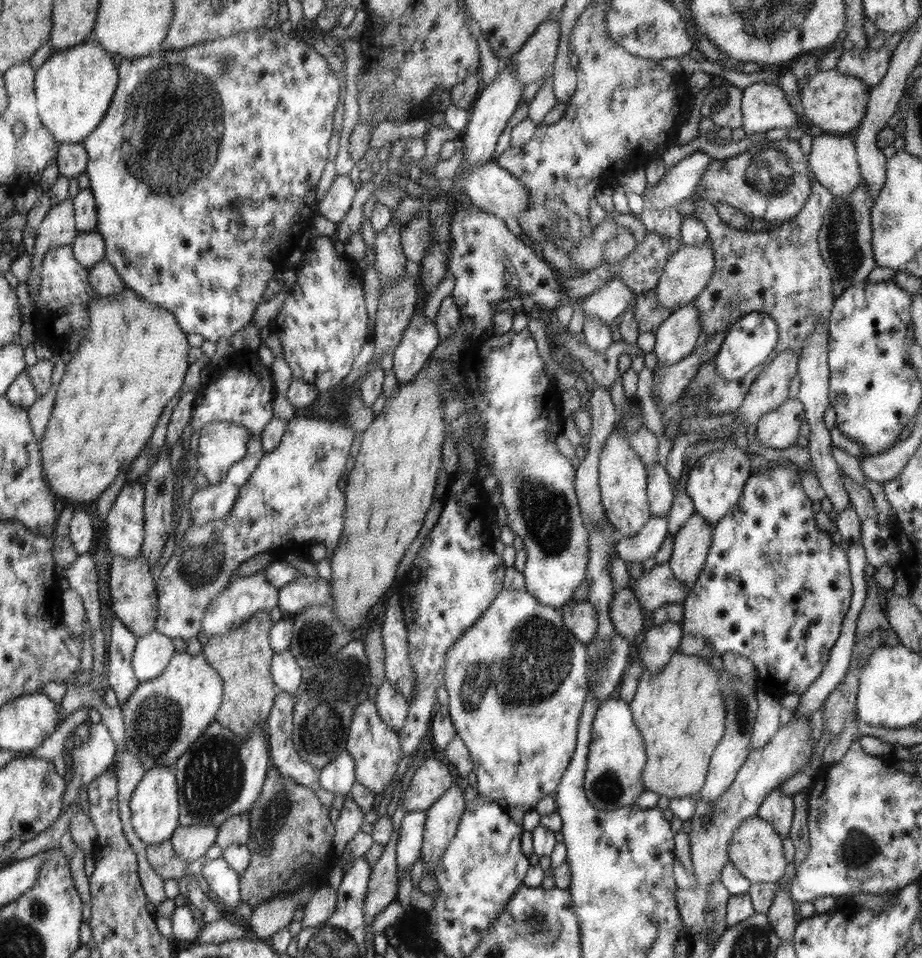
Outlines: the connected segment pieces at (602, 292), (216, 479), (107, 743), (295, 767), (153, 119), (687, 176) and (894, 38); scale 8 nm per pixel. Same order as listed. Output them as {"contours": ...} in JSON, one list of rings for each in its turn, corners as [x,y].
{"contours":[[[[615,275],[611,277],[607,283],[600,287],[598,290],[595,290],[590,296],[587,296],[585,299],[580,300],[578,303],[573,302],[573,308],[579,308],[582,310],[583,314],[585,314],[587,318],[599,318],[603,321],[604,324],[612,324],[613,321],[618,321],[618,319],[622,316],[622,314],[632,306],[632,300],[634,300],[633,290],[630,290],[619,276]]],[[[214,422],[199,431],[196,460],[209,484],[220,484],[227,479],[231,467],[247,456],[250,440],[251,432],[242,424]]],[[[102,723],[92,724],[90,736],[80,745],[72,748],[70,755],[71,769],[74,771],[70,786],[64,796],[62,812],[66,812],[69,806],[79,797],[78,788],[87,787],[92,779],[100,776],[113,764],[116,744],[110,736],[108,728]]],[[[285,692],[274,697],[273,707],[267,718],[266,732],[268,736],[268,743],[270,747],[270,761],[278,772],[283,773],[284,776],[295,780],[298,784],[304,785],[306,788],[314,789],[319,795],[319,799],[324,801],[330,807],[334,800],[334,793],[323,789],[319,776],[320,768],[312,766],[309,762],[302,760],[295,751],[293,745],[293,712],[295,705],[295,695]]],[[[256,28],[251,31],[240,32],[233,36],[224,37],[222,39],[204,42],[203,44],[194,45],[192,47],[178,50],[161,52],[154,56],[142,56],[140,58],[123,58],[119,66],[119,87],[116,88],[115,96],[112,100],[111,107],[101,120],[101,123],[90,136],[83,140],[84,148],[87,150],[88,162],[86,163],[85,173],[90,179],[90,190],[95,197],[95,203],[98,210],[98,226],[96,231],[101,234],[105,242],[105,259],[112,264],[118,276],[124,281],[127,288],[138,293],[140,297],[148,301],[150,304],[155,304],[160,308],[167,308],[168,312],[174,312],[176,320],[180,328],[188,334],[200,334],[205,340],[216,342],[221,338],[228,338],[242,331],[247,327],[254,316],[256,304],[260,304],[264,300],[264,290],[268,286],[268,282],[274,278],[276,272],[276,262],[282,260],[288,261],[292,252],[299,248],[299,233],[310,227],[312,218],[313,206],[316,204],[316,186],[318,180],[322,176],[322,170],[326,166],[326,160],[329,153],[329,144],[332,134],[332,120],[334,120],[334,112],[336,112],[336,104],[340,100],[340,80],[336,80],[334,72],[328,68],[328,62],[308,44],[300,42],[298,38],[292,36],[284,36],[280,30],[268,30],[268,28]]],[[[694,151],[671,167],[653,188],[651,193],[644,192],[646,206],[655,210],[664,210],[667,206],[675,206],[695,195],[698,182],[704,174],[703,170],[714,160],[706,153]]],[[[900,32],[887,34],[887,40],[878,50],[868,48],[864,53],[846,50],[840,54],[835,68],[842,73],[847,73],[865,81],[871,87],[881,83],[889,67],[890,59],[900,43]]]]}

